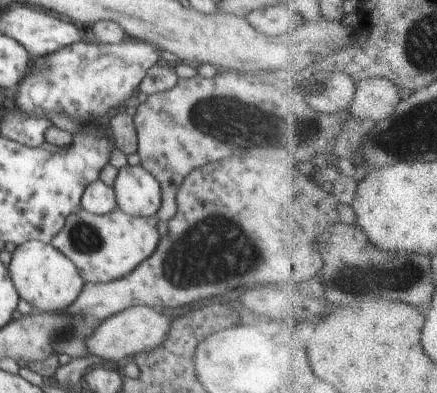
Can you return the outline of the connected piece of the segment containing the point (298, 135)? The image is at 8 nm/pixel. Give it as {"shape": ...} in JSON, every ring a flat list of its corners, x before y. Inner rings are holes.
{"shape":[[220,70,214,78,204,78,200,75,190,79,179,78,178,83,171,90,148,96,147,100,138,106,134,123,140,165,155,177,162,190,161,208,157,211,159,222,165,226,176,214,176,194,184,178,193,169,212,161,220,161,227,157,241,157,244,152,254,149,261,152,267,147,293,144,302,146,311,155,331,154,345,124,354,118,353,113,350,110,344,110,335,114,323,114,315,110,298,95,303,88,305,84,295,82,294,74,291,73,242,75,241,72],[233,86,235,86,235,92,239,92,241,88,262,88,268,94,265,100,265,112,257,112,257,108,249,108,249,104,233,104,233,100,229,98,239,98,239,94,233,94]]}

